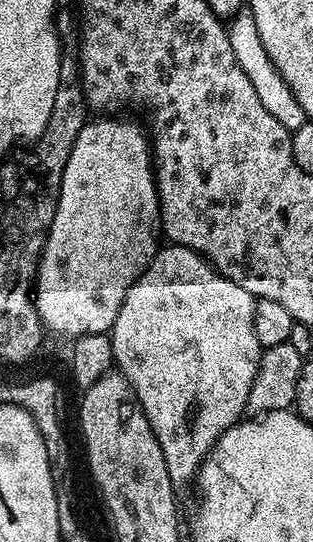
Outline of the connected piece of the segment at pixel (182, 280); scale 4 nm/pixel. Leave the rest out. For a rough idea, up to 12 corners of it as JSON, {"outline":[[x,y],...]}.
{"outline":[[160,246],[111,326],[114,366],[192,486],[244,418],[254,295]]}

